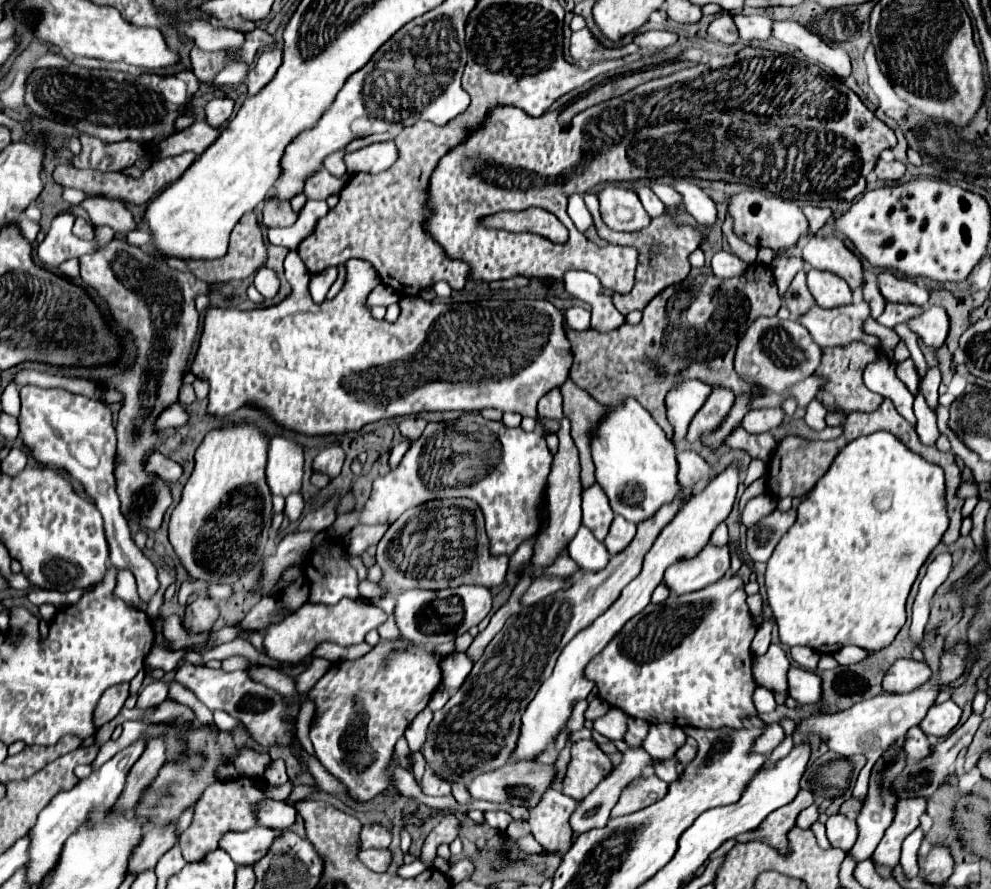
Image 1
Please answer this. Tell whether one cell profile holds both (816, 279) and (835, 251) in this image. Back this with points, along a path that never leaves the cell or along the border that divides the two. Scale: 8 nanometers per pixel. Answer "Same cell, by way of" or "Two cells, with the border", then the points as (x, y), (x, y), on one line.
Two cells, with the border (807, 268), (813, 267), (817, 270), (828, 270), (844, 278), (851, 287), (854, 303)

